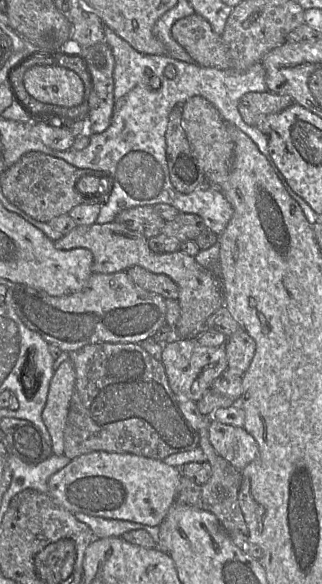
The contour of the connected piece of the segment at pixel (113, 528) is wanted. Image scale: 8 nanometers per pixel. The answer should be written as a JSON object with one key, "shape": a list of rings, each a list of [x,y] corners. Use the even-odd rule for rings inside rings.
{"shape":[[[80,512],[74,513],[74,515],[80,522],[86,524],[92,530],[96,539],[121,537],[125,532],[128,531],[145,530],[153,538],[156,545],[158,545],[159,526],[149,526],[127,520],[107,519]]]}

